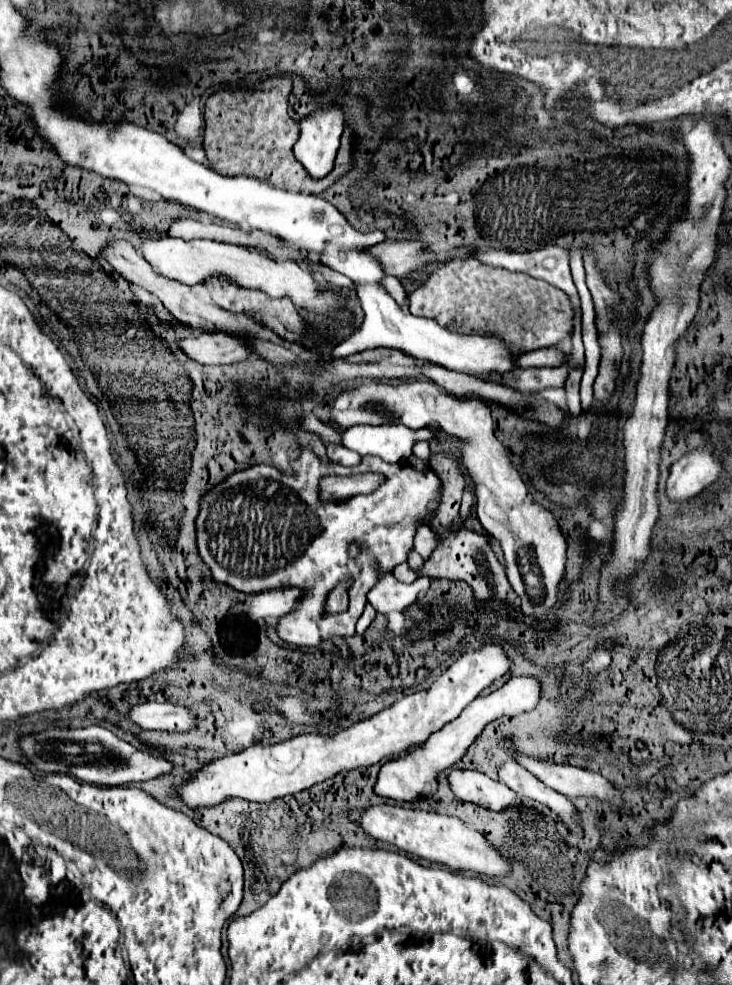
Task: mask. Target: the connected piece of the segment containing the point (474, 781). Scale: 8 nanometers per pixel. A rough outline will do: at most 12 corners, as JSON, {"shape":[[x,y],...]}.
{"shape":[[456,769],[456,797],[492,811],[522,805],[512,789],[478,771]]}

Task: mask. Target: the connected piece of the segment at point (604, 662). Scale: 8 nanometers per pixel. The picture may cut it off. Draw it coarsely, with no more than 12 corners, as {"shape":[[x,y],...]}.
{"shape":[[596,649],[584,663],[590,673],[610,665],[610,649]]}

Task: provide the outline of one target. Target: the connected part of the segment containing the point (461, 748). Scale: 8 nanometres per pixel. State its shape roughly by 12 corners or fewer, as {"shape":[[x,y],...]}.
{"shape":[[534,677],[474,699],[426,743],[386,761],[374,793],[430,799],[484,725],[536,707]]}

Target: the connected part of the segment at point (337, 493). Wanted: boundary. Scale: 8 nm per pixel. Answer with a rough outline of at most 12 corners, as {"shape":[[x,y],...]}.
{"shape":[[382,473],[326,475],[322,501],[346,501],[372,493],[386,481]]}

